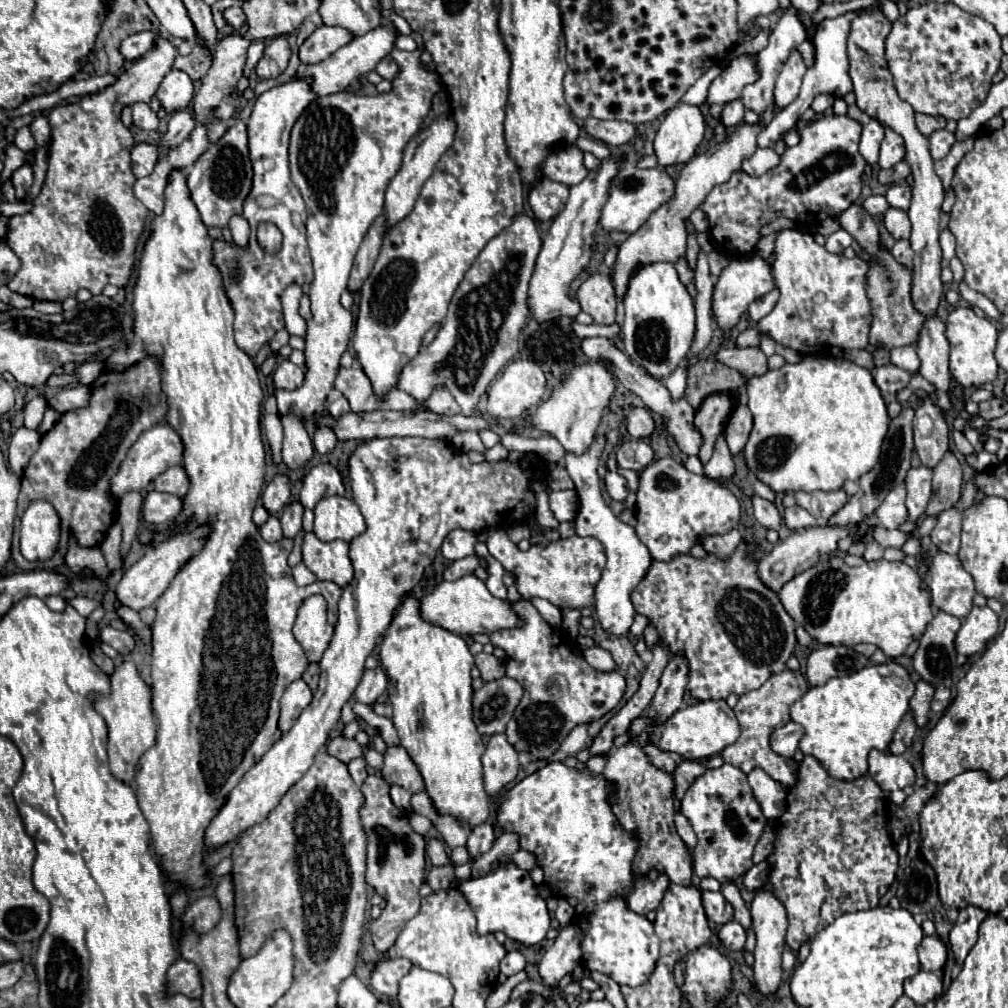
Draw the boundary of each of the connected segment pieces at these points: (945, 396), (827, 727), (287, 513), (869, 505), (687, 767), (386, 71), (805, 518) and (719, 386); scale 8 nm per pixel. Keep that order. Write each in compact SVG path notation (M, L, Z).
M928 318L920 330L920 340L916 342L916 352L920 358L920 374L934 384L934 392L930 394L932 402L946 416L952 410L952 376L948 370L948 340L944 336L944 322L936 318Z
M896 662L870 664L856 674L830 678L824 686L810 688L794 706L790 716L804 726L804 736L798 748L814 756L822 768L838 780L856 780L868 772L868 752L872 748L886 750L898 728L898 722L908 712L908 702L914 696L910 674Z
M292 502L280 514L284 538L292 538L294 540L296 534L302 530L302 510L304 510L304 506L300 502Z
M906 406L906 408L902 408L900 416L896 416L894 420L890 420L890 430L888 430L888 434L886 434L886 438L884 438L882 456L880 456L878 464L876 464L868 474L864 474L864 476L858 480L860 492L854 494L854 496L850 496L848 502L846 502L846 506L840 508L840 510L828 520L828 524L832 524L832 526L846 526L846 524L850 524L850 522L854 522L854 524L862 522L866 516L870 516L870 514L882 504L882 500L886 498L886 494L888 494L894 486L898 486L898 484L904 482L904 476L906 476L906 472L910 470L910 456L912 456L912 450L914 450L912 418L914 418L914 410L912 410L910 406Z
M684 760L684 762L680 762L680 764L676 766L676 770L672 772L674 784L676 784L676 788L674 788L676 798L682 800L682 796L684 796L686 790L688 790L688 786L690 786L698 776L702 776L704 772L706 772L706 768L704 768L702 764L698 764L698 762L694 762L694 760Z
M384 56L384 58L380 60L380 64L376 66L376 72L378 72L383 79L392 80L392 78L398 76L398 64L394 62L394 58Z
M792 506L792 508L786 508L784 512L784 520L786 520L786 526L790 530L800 530L800 528L808 528L808 526L816 526L818 520L814 516L810 516L804 508L800 506Z
M714 358L698 360L690 366L686 394L692 394L692 408L698 408L708 394L714 392L736 392L738 386L746 384L746 378Z

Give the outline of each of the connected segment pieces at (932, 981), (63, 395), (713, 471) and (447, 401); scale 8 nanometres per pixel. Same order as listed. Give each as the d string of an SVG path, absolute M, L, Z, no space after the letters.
M920 970L916 976L904 982L904 994L910 996L916 1004L926 1004L936 1000L942 994L942 978L936 972Z
M74 386L74 388L64 388L60 390L48 404L58 412L66 414L66 410L76 410L82 406L88 406L90 402L90 386Z
M720 436L716 440L714 454L712 454L710 462L704 464L704 476L710 480L726 480L726 478L734 476L734 460L732 460L732 454L726 446L724 436Z
M436 386L430 394L430 398L426 400L426 408L430 412L440 412L440 414L450 414L450 412L460 412L460 406L456 404L454 396L450 394L450 390L446 390L446 386Z

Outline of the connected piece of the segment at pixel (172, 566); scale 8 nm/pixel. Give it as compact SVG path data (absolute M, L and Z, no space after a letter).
M200 526L188 534L178 534L166 542L160 542L156 546L150 546L148 552L140 558L140 562L136 562L134 566L130 566L122 580L118 582L116 586L116 598L122 606L128 606L132 610L142 610L142 608L148 608L152 606L160 596L162 592L168 588L168 584L172 582L172 578L176 576L176 572L196 554L202 550L204 546L204 540L208 536L210 528L208 526Z

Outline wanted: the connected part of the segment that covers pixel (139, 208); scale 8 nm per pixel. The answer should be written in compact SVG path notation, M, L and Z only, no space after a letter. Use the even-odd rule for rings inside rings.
M158 36L156 48L134 60L118 76L116 84L50 110L52 144L42 192L32 202L30 212L8 220L6 244L22 262L16 276L8 282L12 292L32 300L64 302L68 296L76 296L80 288L100 294L106 284L118 288L128 284L148 210L132 192L136 182L130 166L134 138L124 128L120 114L122 108L156 96L174 56L172 44Z

